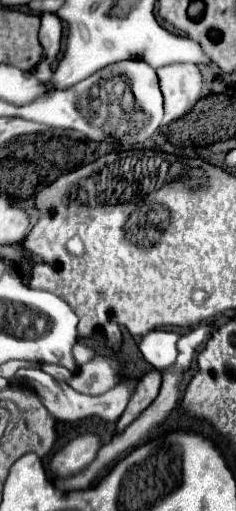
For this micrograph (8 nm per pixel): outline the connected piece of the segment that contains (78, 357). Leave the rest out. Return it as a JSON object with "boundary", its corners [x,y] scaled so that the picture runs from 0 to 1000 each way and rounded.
{"boundary":[[[326,669],[309,677],[309,705],[318,705],[318,712],[352,712],[352,708],[386,705],[394,697],[403,697],[403,689],[377,677],[360,677],[352,669]]]}

